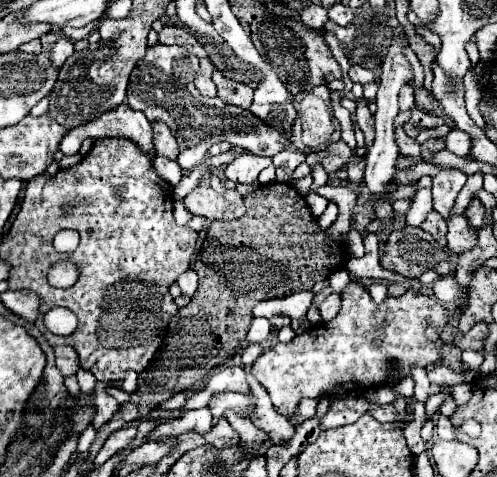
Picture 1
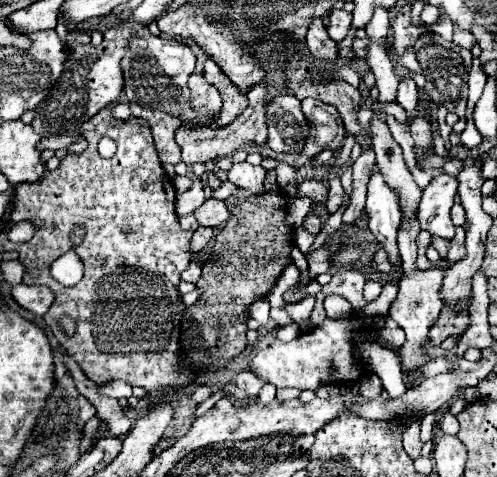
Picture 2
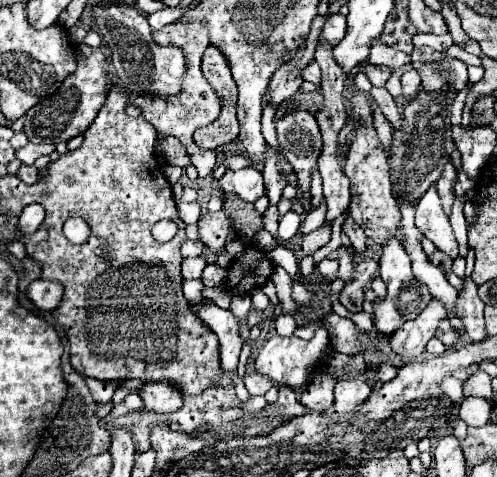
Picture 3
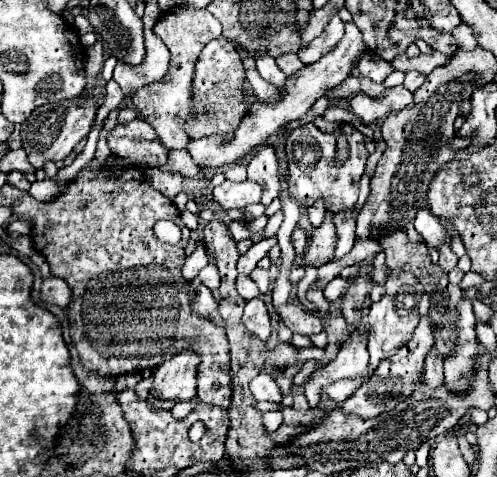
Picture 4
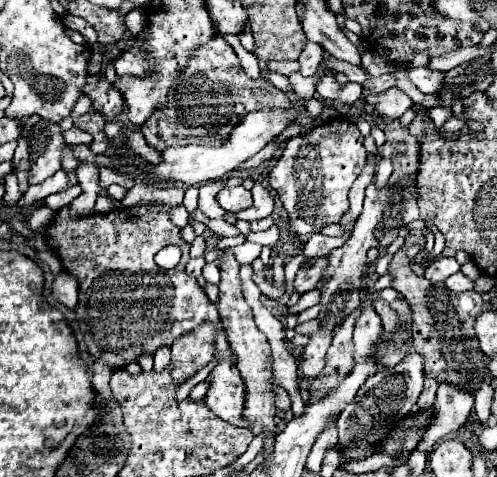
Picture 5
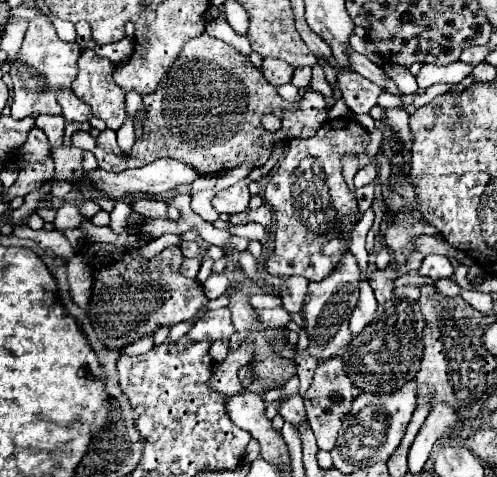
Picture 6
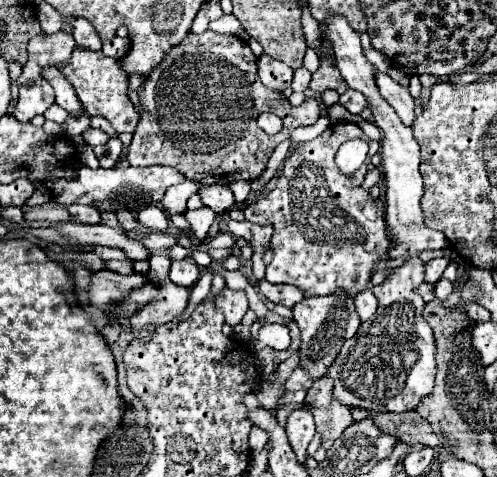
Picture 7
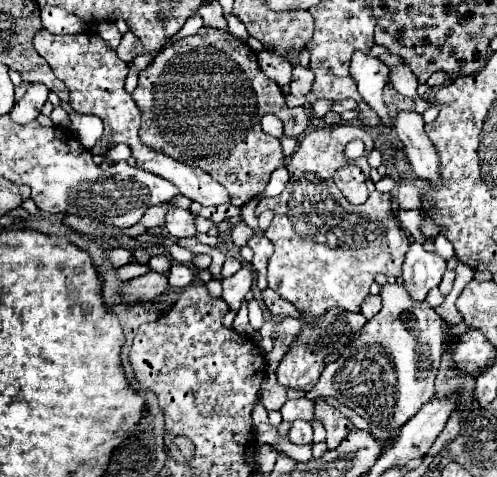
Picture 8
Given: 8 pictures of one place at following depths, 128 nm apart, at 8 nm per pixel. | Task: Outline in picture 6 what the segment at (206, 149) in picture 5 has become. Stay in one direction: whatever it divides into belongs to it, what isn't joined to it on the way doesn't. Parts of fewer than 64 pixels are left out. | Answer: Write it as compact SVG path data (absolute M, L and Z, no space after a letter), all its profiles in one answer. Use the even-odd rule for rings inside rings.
M160 158L152 164L146 164L142 168L134 168L134 170L124 170L124 172L106 172L106 170L92 170L88 174L88 180L92 184L96 184L98 190L102 190L104 194L108 194L110 198L124 198L126 194L136 194L136 192L142 192L142 194L160 194L160 192L168 192L168 190L174 190L176 186L180 184L192 184L196 178L200 178L200 174L190 166L190 164L184 164L182 160L172 160L172 158Z

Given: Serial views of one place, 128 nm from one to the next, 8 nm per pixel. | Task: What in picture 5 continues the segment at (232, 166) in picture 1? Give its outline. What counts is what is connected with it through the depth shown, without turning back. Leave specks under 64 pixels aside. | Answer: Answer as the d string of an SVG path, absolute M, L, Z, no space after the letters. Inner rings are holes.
M234 186L234 188L222 188L216 196L218 204L228 210L228 212L240 212L244 208L250 208L252 204L252 194L244 186Z

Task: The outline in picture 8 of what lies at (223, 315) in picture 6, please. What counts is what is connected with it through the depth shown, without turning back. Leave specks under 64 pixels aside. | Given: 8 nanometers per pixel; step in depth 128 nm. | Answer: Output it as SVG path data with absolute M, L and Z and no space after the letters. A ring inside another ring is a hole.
M242 266L234 276L222 280L222 298L230 306L230 310L238 310L240 304L244 302L244 296L252 288L252 270Z

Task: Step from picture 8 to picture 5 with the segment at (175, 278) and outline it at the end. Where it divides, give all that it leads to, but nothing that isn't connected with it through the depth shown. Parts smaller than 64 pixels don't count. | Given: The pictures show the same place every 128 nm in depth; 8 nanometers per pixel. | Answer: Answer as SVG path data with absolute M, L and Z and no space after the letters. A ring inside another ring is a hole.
M204 256L190 258L190 262L186 264L186 272L188 272L188 276L192 276L192 278L198 278L198 276L200 276L200 272L202 272L202 268L204 268L204 264L206 264Z

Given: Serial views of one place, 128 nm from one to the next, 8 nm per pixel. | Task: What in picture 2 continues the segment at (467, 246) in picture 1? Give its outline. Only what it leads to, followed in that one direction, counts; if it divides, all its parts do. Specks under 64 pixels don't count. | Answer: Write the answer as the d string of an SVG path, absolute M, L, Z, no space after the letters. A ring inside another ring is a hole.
M456 226L456 236L450 240L450 250L448 250L447 260L450 262L456 262L456 260L462 260L464 258L464 228L462 226Z

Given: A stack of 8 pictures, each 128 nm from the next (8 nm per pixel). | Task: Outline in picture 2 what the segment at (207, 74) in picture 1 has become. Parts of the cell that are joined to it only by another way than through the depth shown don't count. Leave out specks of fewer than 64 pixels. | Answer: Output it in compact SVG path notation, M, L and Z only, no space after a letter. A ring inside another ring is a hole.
M184 40L184 44L188 44L192 48L192 52L196 54L198 62L196 62L196 70L192 72L188 86L192 92L192 106L196 108L196 112L202 118L208 118L210 114L220 110L220 94L216 92L216 88L212 88L206 80L204 80L204 62L208 60L208 56L192 42L192 40Z

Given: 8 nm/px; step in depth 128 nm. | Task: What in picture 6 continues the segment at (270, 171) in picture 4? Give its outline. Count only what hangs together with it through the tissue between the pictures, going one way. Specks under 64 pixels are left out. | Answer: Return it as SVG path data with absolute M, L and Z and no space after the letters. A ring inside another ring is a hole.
M262 204L260 208L254 210L246 210L238 216L230 216L232 224L248 224L248 222L260 222L262 226L272 224L272 210L268 208L268 204Z

